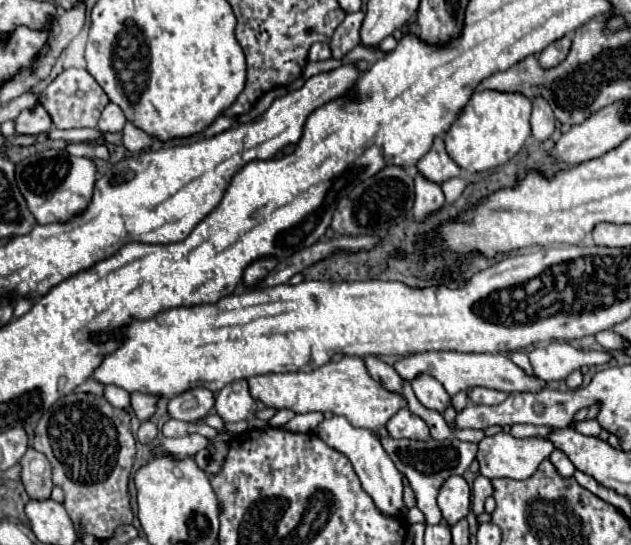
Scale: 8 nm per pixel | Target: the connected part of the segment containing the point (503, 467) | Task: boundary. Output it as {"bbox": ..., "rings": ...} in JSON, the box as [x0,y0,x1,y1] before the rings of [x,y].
{"bbox":[477,434,553,480],"rings":[[[495,434],[491,438],[483,438],[479,442],[477,460],[481,466],[481,474],[485,478],[513,478],[513,480],[525,480],[533,476],[533,472],[539,468],[541,460],[545,460],[553,452],[553,444],[547,438],[513,438],[511,434]]]}

